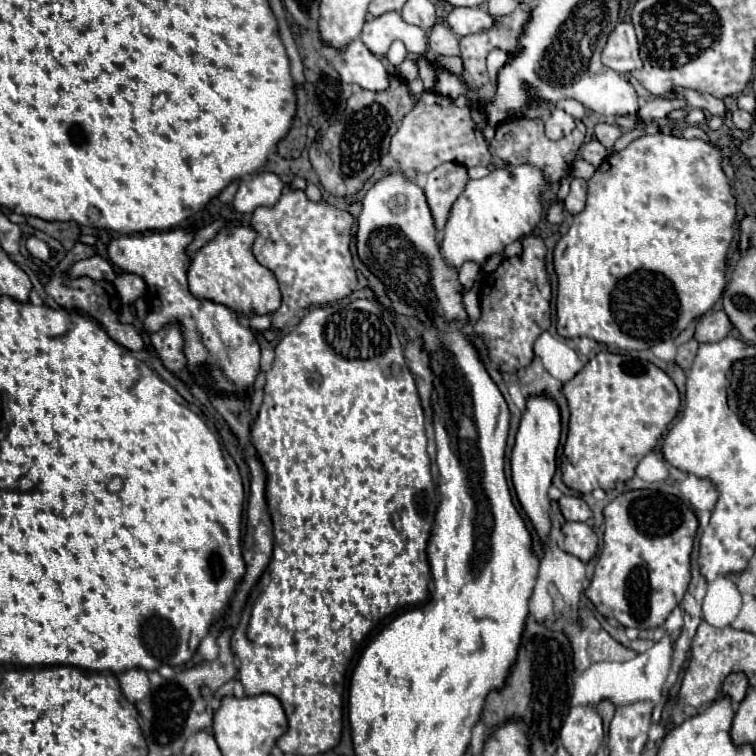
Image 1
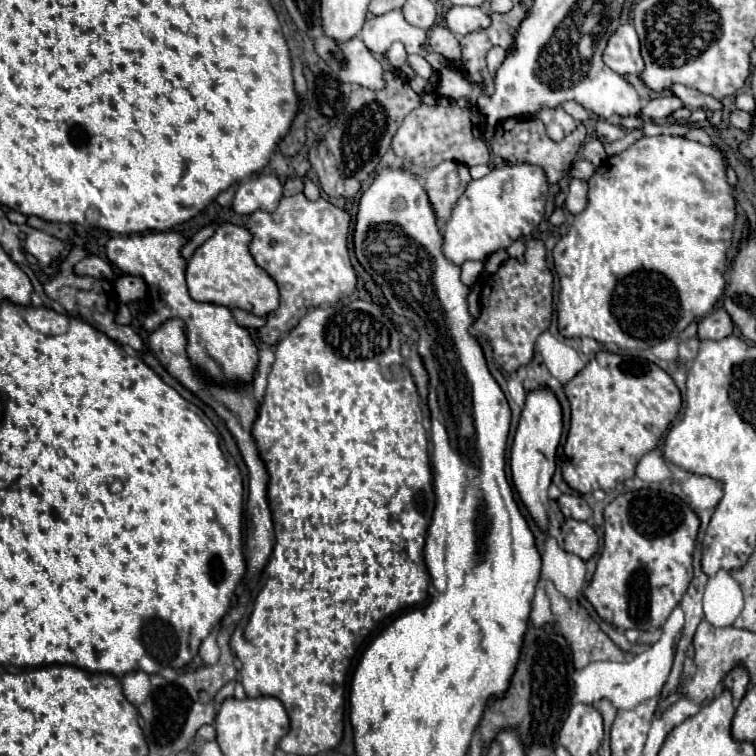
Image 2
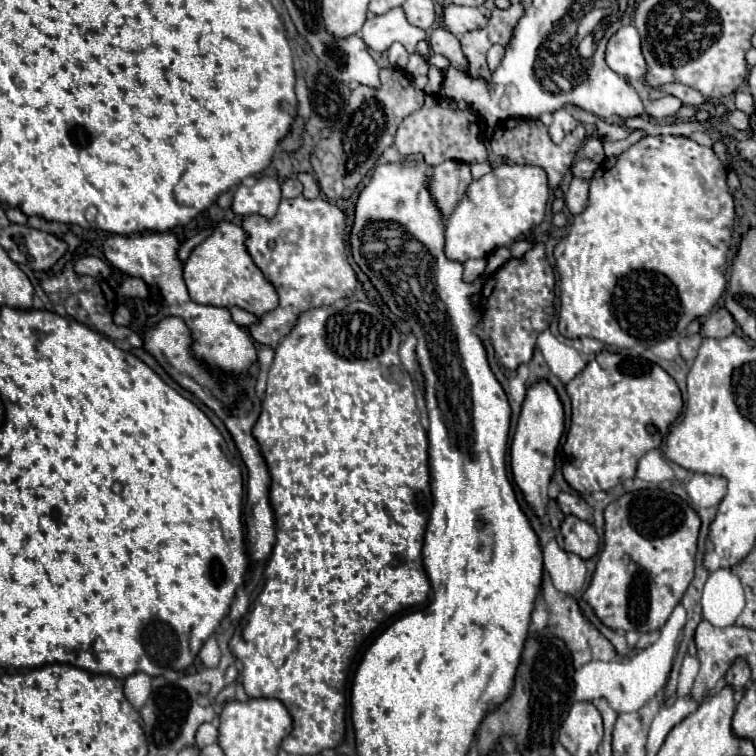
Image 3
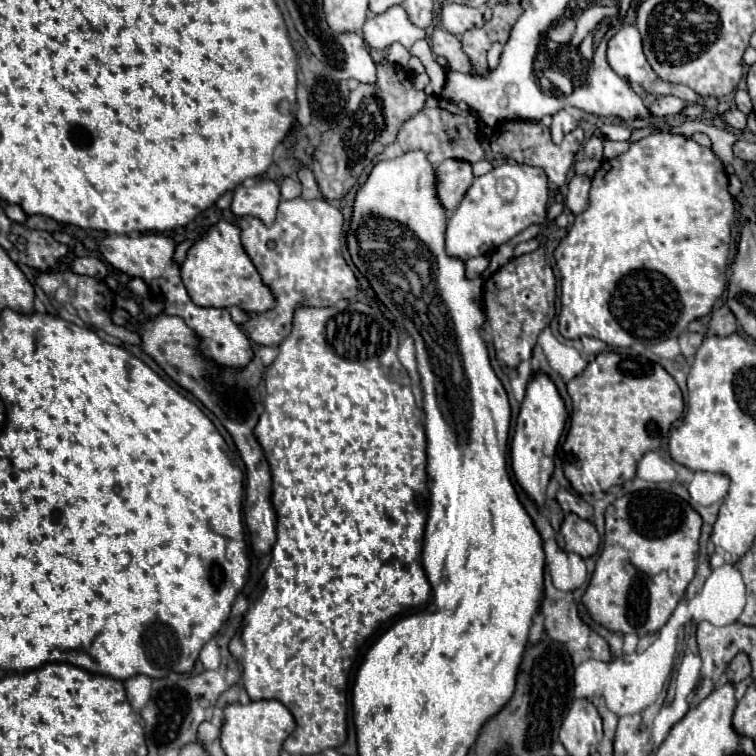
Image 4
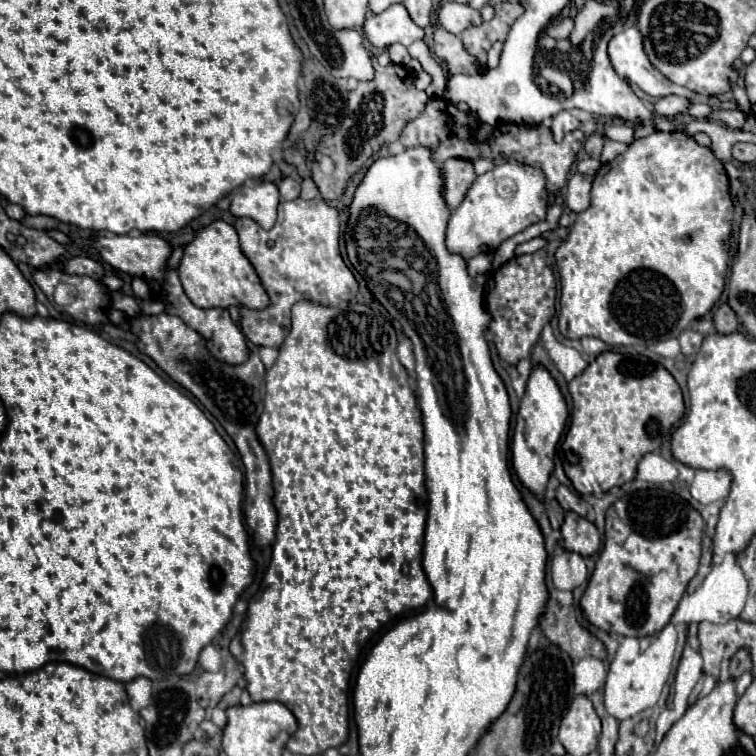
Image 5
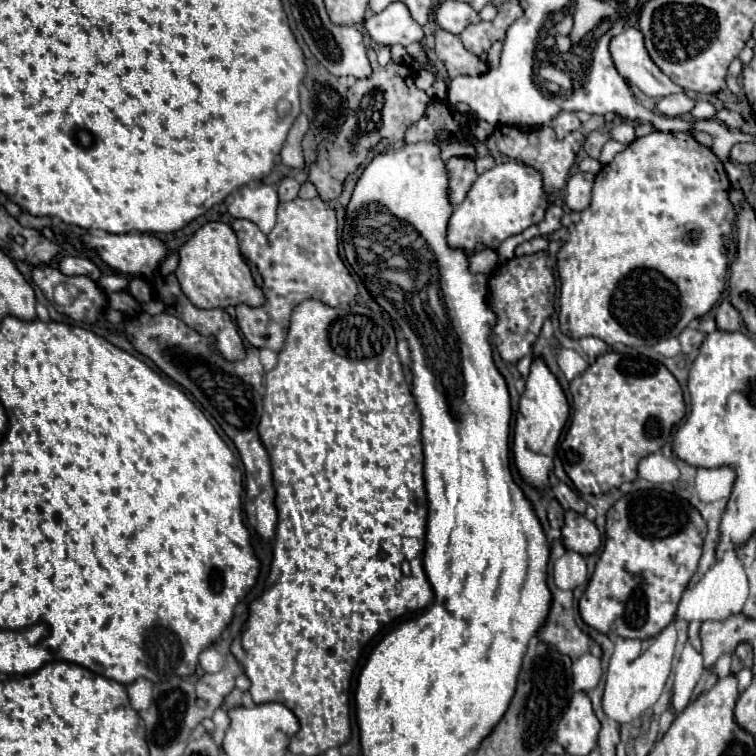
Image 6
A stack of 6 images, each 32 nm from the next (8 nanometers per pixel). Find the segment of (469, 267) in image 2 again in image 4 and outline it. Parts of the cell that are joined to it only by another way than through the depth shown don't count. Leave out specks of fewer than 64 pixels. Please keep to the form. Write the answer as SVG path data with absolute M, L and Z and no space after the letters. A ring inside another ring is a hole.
M476 256L476 258L468 260L468 262L466 262L468 278L476 278L476 276L480 276L480 274L488 268L488 264L490 264L490 258L488 258L488 256Z

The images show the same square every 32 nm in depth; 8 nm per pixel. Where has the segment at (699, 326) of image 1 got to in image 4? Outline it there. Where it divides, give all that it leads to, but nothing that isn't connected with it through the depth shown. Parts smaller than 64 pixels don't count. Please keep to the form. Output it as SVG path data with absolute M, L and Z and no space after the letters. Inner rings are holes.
M720 306L710 318L710 330L716 336L728 336L728 334L736 332L736 328L738 328L736 316L730 312L728 306Z

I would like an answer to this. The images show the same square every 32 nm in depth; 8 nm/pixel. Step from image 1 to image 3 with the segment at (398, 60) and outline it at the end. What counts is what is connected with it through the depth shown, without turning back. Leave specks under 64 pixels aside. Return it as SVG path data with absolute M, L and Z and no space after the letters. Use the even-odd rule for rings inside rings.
M392 44L390 48L388 48L388 60L390 60L390 64L392 66L398 66L398 68L404 68L406 64L408 64L408 52L406 52L406 48L402 46L402 44Z

